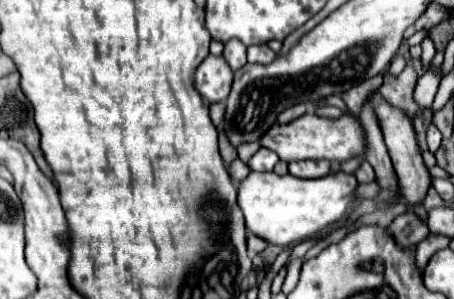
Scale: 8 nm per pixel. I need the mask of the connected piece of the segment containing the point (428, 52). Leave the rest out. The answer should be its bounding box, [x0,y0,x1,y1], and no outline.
[421,36,435,68]

